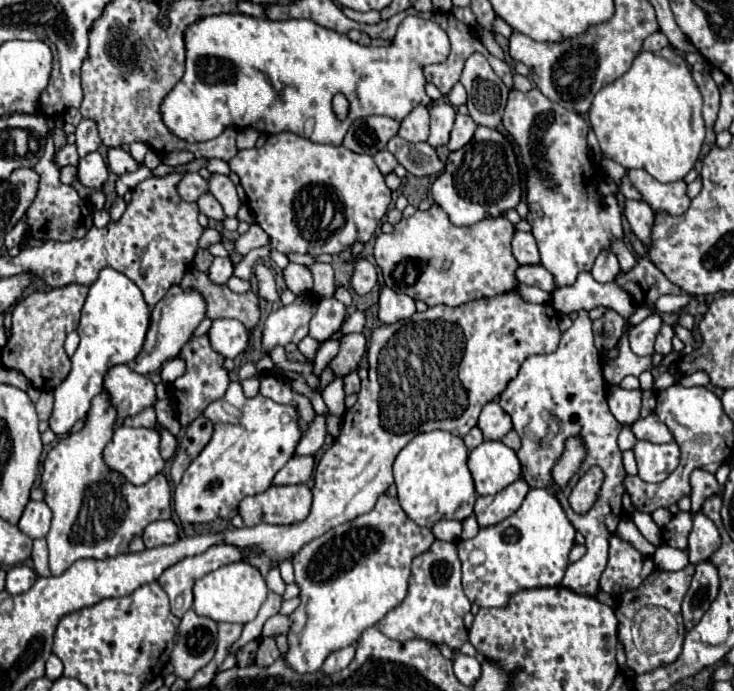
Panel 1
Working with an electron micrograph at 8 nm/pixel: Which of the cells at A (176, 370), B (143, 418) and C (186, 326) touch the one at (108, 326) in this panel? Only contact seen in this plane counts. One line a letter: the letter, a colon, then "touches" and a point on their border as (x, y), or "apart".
A: apart
B: apart
C: touches (144, 338)

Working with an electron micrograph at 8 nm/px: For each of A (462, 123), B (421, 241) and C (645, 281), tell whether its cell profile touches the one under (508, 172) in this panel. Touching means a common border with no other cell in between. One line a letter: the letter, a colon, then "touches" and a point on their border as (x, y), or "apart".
A: touches (467, 142)
B: touches (463, 225)
C: apart

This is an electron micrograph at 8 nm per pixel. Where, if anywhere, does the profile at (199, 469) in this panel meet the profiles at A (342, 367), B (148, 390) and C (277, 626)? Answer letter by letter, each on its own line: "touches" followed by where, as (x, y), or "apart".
A: apart
B: apart
C: apart

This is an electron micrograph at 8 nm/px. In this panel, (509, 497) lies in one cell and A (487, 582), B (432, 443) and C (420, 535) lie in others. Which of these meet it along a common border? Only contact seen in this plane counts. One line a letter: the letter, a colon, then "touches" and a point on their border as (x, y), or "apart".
A: touches (508, 515)
B: touches (473, 504)
C: apart

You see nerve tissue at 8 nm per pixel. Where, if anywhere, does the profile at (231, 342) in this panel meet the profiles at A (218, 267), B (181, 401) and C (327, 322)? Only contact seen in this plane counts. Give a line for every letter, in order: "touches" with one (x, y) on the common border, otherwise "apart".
A: apart
B: touches (213, 349)
C: apart

